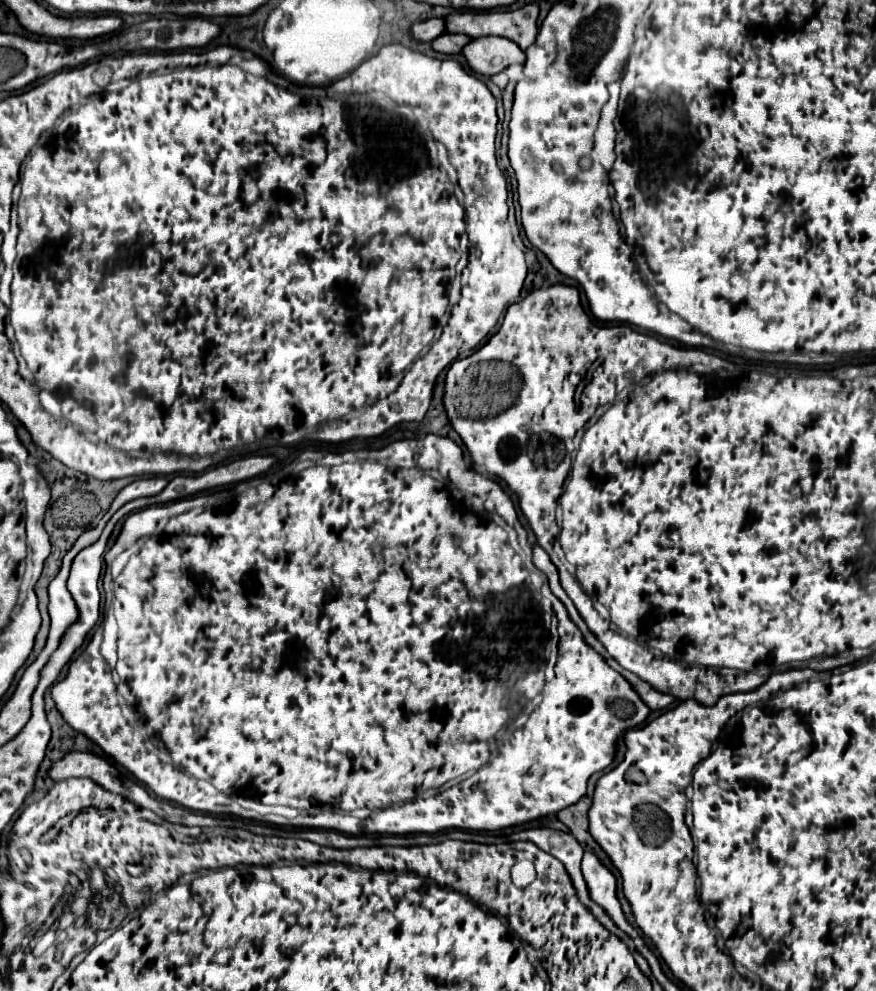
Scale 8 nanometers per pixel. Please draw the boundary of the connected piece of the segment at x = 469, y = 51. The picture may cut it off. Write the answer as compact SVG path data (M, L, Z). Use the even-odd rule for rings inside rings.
M501 36L475 38L463 48L463 54L471 70L481 76L493 76L507 66L525 64L525 52L515 42Z

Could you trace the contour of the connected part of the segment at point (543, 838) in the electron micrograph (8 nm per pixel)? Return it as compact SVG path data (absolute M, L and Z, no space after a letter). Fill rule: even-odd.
M529 828L529 830L519 832L517 840L529 840L529 842L537 844L541 850L545 850L547 854L555 856L557 860L561 860L563 866L565 866L565 870L569 872L569 876L573 880L573 886L575 886L581 902L585 906L593 906L595 904L591 900L591 896L589 896L587 884L585 884L583 874L581 874L583 848L575 840L573 834L559 832L559 830L553 830L553 828Z

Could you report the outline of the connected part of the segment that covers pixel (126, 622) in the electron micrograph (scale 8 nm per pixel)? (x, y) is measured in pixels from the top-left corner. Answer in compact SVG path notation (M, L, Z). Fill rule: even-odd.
M429 434L429 436L425 436L425 438L419 438L419 440L399 440L399 442L393 442L393 444L389 444L389 445L388 445L388 446L385 446L385 447L383 447L383 448L381 448L381 449L363 449L363 450L358 450L358 451L352 451L352 450L347 450L347 451L343 451L343 452L331 452L331 451L328 451L328 450L325 450L325 449L314 449L314 448L313 448L313 449L312 449L312 448L307 448L307 449L304 449L304 450L303 450L303 451L302 451L302 452L301 452L301 454L300 454L300 455L299 455L299 456L298 456L298 457L297 457L297 458L296 458L296 459L295 459L295 460L294 460L294 461L292 461L292 462L291 462L291 463L290 463L290 464L288 464L288 465L286 465L286 466L284 466L284 467L283 467L283 469L282 469L282 470L277 470L277 472L269 472L269 474L265 474L265 476L257 476L257 478L253 478L253 480L243 480L243 482L237 482L237 484L235 484L235 488L233 488L233 490L215 490L215 492L207 492L207 494L199 494L199 496L193 496L193 498L187 498L187 500L177 500L177 501L174 501L174 502L172 502L172 503L169 503L169 506L162 506L162 505L153 505L153 506L148 506L148 507L146 507L146 508L144 508L144 509L142 509L142 510L147 510L147 508L155 508L155 506L157 506L157 508L159 508L159 510L157 510L157 518L143 518L143 526L145 526L145 528L147 528L147 529L149 529L149 530L147 530L147 536L146 536L146 537L144 537L144 538L145 538L145 539L142 539L142 538L140 538L140 539L139 539L139 540L137 540L137 542L135 542L135 544L133 544L133 546L131 546L131 547L129 547L129 549L127 549L127 550L123 550L123 552L122 552L122 553L121 553L121 554L119 554L119 555L117 555L117 556L116 556L116 558L115 558L115 544L113 544L113 546L111 546L111 548L109 548L109 552L107 552L107 554L105 554L105 562L107 562L107 564L109 564L109 566L107 566L107 564L106 564L106 572L105 572L105 575L104 575L104 578L103 578L103 588L104 588L104 591L105 591L105 596L106 596L106 598L105 598L105 609L104 609L104 617L103 617L103 621L102 621L102 623L101 623L101 625L100 625L100 626L97 626L97 627L96 627L96 628L95 628L95 631L94 631L94 634L93 634L93 636L92 636L92 638L91 638L91 640L90 640L90 642L89 642L89 644L87 644L87 648L85 648L85 650L83 650L83 652L81 652L81 656L79 656L79 658L77 658L77 660L75 660L75 662L71 662L71 666L69 666L69 672L67 672L67 676L65 676L65 678L63 678L63 682L55 682L55 684L53 684L53 690L51 690L51 696L53 696L53 700L55 700L55 706L57 706L57 710L59 710L59 712L61 712L61 716L63 716L63 718L65 718L65 722L67 722L67 724L69 724L69 726L71 726L71 728L75 728L75 730L77 730L77 732L81 732L81 734L85 734L85 736L87 736L87 738L89 738L89 740L93 740L93 742L95 742L95 744L99 744L99 746L101 746L101 748L103 748L103 752L105 752L105 754L109 754L109 756L113 756L113 758L115 758L115 760L117 760L117 762L119 762L119 764L123 764L123 766L125 766L125 768L127 768L127 770L129 770L129 772L131 772L131 774L133 774L133 776L135 776L135 778L137 778L137 780L141 780L141 782L143 782L143 785L144 785L144 786L145 786L145 787L146 787L146 788L147 788L147 789L148 789L148 790L149 790L149 791L151 791L151 793L152 793L152 794L153 794L153 795L155 795L155 796L156 796L156 797L157 797L157 798L163 798L163 800L171 800L171 802L177 802L177 804L181 804L181 806L185 806L185 808L189 808L189 810L195 810L195 812L209 812L209 814L213 814L213 815L218 815L218 816L219 816L219 815L228 815L228 816L234 816L234 817L238 817L238 818L243 818L243 819L244 819L244 820L263 820L263 822L269 822L269 818L270 818L270 817L271 817L271 814L276 814L276 815L281 815L281 816L277 816L277 824L285 824L285 826L305 826L305 828L327 828L327 830L339 830L339 832L345 832L345 834L353 834L353 836L359 836L359 834L417 834L417 832L425 832L425 834L433 834L433 832L439 832L439 830L447 830L447 828L461 828L461 830L499 830L499 828L509 828L509 826L517 826L517 824L525 824L525 822L531 822L531 820L535 820L535 818L543 818L543 816L549 816L549 814L555 814L555 812L559 812L559 810L563 810L563 808L567 808L567 806L571 806L571 804L575 804L575 802L577 802L577 800L579 800L579 798L581 798L581 796L583 796L583 794L585 794L585 790L587 790L587 780L589 780L589 778L591 778L591 774L595 774L595 772L603 772L603 770L605 770L605 768L607 768L607 766L611 766L611 764L613 764L613 760L615 760L615 754L617 754L617 742L619 742L619 738L621 738L621 736L623 736L623 732L625 732L625 730L631 730L631 728L635 728L635 726L639 726L639 724L643 724L643 722L645 722L645 720L647 720L647 716L649 716L649 712L651 712L651 710L649 710L649 706L647 706L647 704L645 704L645 702L643 702L643 700L641 700L641 698L639 698L639 696L637 696L637 692L635 692L635 690L633 690L633 688L631 688L631 684L629 684L629 682L627 682L627 680L625 680L625 678L623 678L623 676L621 676L621 674L617 674L617 672L615 672L615 670L613 670L613 668L611 668L611 667L609 667L609 665L608 665L608 664L607 664L607 663L606 663L606 661L605 661L605 660L604 660L604 658L601 658L601 655L600 655L600 654L598 654L598 653L597 653L597 652L596 652L596 651L595 651L595 650L594 650L594 649L593 649L593 648L591 648L591 646L589 646L589 644L587 644L587 642L585 642L585 641L584 641L584 639L583 639L583 636L582 636L582 634L581 634L581 632L580 632L580 630L579 630L579 628L578 628L578 627L577 627L577 626L575 626L575 624L573 624L573 622L571 622L571 620L569 620L569 616L567 616L567 610L565 610L565 606L563 606L563 604L561 604L561 602L559 602L559 599L558 599L558 598L556 598L556 597L555 597L555 596L554 596L554 595L553 595L553 593L552 593L552 592L551 592L551 590L550 590L550 588L549 588L549 585L548 585L548 583L547 583L547 582L545 582L545 583L544 583L544 584L543 584L543 586L542 586L542 588L541 588L541 595L542 595L542 597L548 597L548 598L549 598L549 599L550 599L550 600L551 600L551 604L552 604L552 609L553 609L553 612L555 612L555 616L557 616L557 620L559 620L559 624L561 624L561 632L559 632L559 660L557 660L557 666L555 666L555 670L553 670L553 671L551 671L551 670L550 670L550 671L549 671L549 670L548 670L548 669L545 669L545 670L544 670L544 672L545 672L545 681L546 681L546 683L547 683L547 684L545 684L545 688L543 688L543 695L542 695L542 693L539 693L539 694L538 694L538 695L537 695L537 697L536 697L536 698L535 698L535 699L536 699L536 700L535 700L535 699L534 699L534 701L533 701L533 700L531 700L531 701L529 701L529 702L528 702L528 703L527 703L527 704L526 704L526 706L525 706L525 707L524 707L524 709L523 709L523 710L522 710L522 713L521 713L521 714L520 714L520 715L519 715L519 716L518 716L518 717L517 717L517 718L516 718L516 719L515 719L515 720L514 720L514 721L513 721L513 723L512 723L512 727L513 727L513 729L512 729L512 731L511 731L511 730L505 730L505 727L504 727L504 728L503 728L503 724L505 724L505 722L507 722L507 720L509 720L509 714L507 714L507 712L503 712L503 710L501 710L501 706L499 706L499 704L497 704L497 700L509 700L509 698L505 698L505 696L517 696L517 688L515 688L515 684L517 684L517 682L519 682L519 680L523 680L523 678L525 678L525 676L527 676L527 674L529 674L529 672L531 672L531 668L533 668L533 672L537 672L537 670L539 670L539 668L541 668L541 666L543 666L543 662L545 662L545 658L547 658L547 654L545 654L545 650L547 650L547 648L549 648L549 638L551 638L551 620L553 620L553 612L545 612L545 614L543 614L543 610L541 610L541 606L539 606L539 602L537 602L537 600L535 600L535 596L533 596L533 594L531 594L531 586L529 586L529 588L527 588L527 584L525 584L525 580L527 580L527 576L529 576L529 572L527 572L527 570L525 570L525 568L528 568L528 565L527 565L527 564L528 564L528 563L533 563L533 562L532 562L532 547L531 547L531 546L530 546L530 545L529 545L529 543L528 543L528 538L527 538L527 532L526 532L526 530L525 530L525 529L524 529L524 528L523 528L523 526L522 526L522 525L521 525L521 524L519 524L519 520L515 520L515 518L517 518L517 519L518 519L518 516L517 516L517 513L516 513L516 510L515 510L515 508L514 508L514 505L513 505L513 502L512 502L512 501L511 501L511 499L510 499L510 498L509 498L509 496L508 496L508 495L507 495L507 494L506 494L506 493L505 493L505 492L503 492L503 490L501 490L501 486L499 486L499 484L497 484L497 482L493 482L493 480L489 480L489 478L485 478L485 476L481 476L481 474L479 474L479 472L477 472L477 470L473 470L473 468L471 468L471 466L469 466L469 464L467 464L467 462L465 462L465 458L463 458L463 450L461 450L461 448L459 448L459 446L457 446L457 444L455 444L455 442L453 442L453 440L449 440L449 438L443 438L443 436L435 436L435 434ZM118 672L119 672L119 674L123 674L123 676L127 676L127 674L128 674L128 679L131 679L131 678L133 678L133 680L141 680L141 679L142 679L142 680L143 680L143 681L142 681L142 682L140 682L140 681L138 681L138 682L129 682L129 684L125 684L125 686L127 686L127 688L129 688L129 692L131 692L131 694L133 694L133 696L131 696L131 698L135 698L135 704L137 704L137 706L139 706L139 708L141 708L141 712L143 712L143 716L145 716L145 722L147 722L147 726L149 726L149 728L151 728L151 730L153 730L153 736L155 736L155 738L151 738L151 737L146 737L146 738L145 738L145 737L143 737L143 736L141 736L141 734L139 734L139 733L140 733L140 732L138 732L138 731L139 731L139 729L140 729L140 727L139 727L139 726L138 726L138 724L139 724L139 723L144 723L144 722L143 722L143 719L138 719L138 715L137 715L137 713L136 713L136 711L135 711L135 710L134 710L134 709L132 709L132 708L130 708L130 707L129 707L129 706L128 706L128 705L127 705L127 703L122 703L122 701L123 701L123 698L122 698L122 697L121 697L121 695L120 695L120 694L119 694L119 693L118 693L118 691L117 691L117 692L115 692L115 685L116 685L116 688L117 688L117 686L118 686L118 684L119 684L119 682L120 682L120 675L119 675L119 674L118 674ZM497 745L498 745L498 754L497 754L497 756L495 756L495 758L493 758L493 760L489 760L489 756L491 756L491 752L493 752L493 750L495 750L495 746L497 746ZM469 772L473 772L473 774L471 774L471 776L469 776L469 778L463 778L463 780L459 780L459 782L455 782L455 784L449 784L449 786L445 786L445 784L447 784L447 782L451 782L451 780L455 780L455 778L461 778L461 776L463 776L463 774L469 774ZM265 804L285 804L285 806L286 806L286 807L284 807L284 806L270 806L270 813L269 813L269 808L268 808L268 816L267 816L267 818L265 818L265 815L266 815L266 814L267 814L267 805L265 805ZM288 806L295 806L295 808L301 808L301 810L309 810L309 808L311 808L311 806L319 806L319 808L325 808L325 812L319 812L319 814L317 814L317 816L309 816L309 814L303 814L303 816L299 816L299 818L295 818L295 817L296 817L296 816L298 816L298 815L299 815L299 813L300 813L300 812L299 812L299 810L297 810L297 809L295 809L295 808L292 808L292 807L288 807ZM357 808L369 808L369 810L373 810L373 812L371 812L371 816L369 816L369 818L365 818L365 820L361 820L361 818L357 818L357 816L351 816L351 814L347 814L347 812L351 812L351 810L357 810Z

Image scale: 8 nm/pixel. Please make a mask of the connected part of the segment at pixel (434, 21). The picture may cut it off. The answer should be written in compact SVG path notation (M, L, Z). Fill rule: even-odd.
M429 18L425 22L413 24L413 28L411 28L411 34L423 42L431 42L437 36L441 36L443 32L445 32L445 18Z

